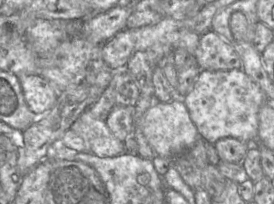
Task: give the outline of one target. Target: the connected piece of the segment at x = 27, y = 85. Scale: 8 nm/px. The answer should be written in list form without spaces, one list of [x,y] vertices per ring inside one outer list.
[[[39,75],[18,76],[25,102],[37,117],[47,113],[57,100],[57,89]]]

